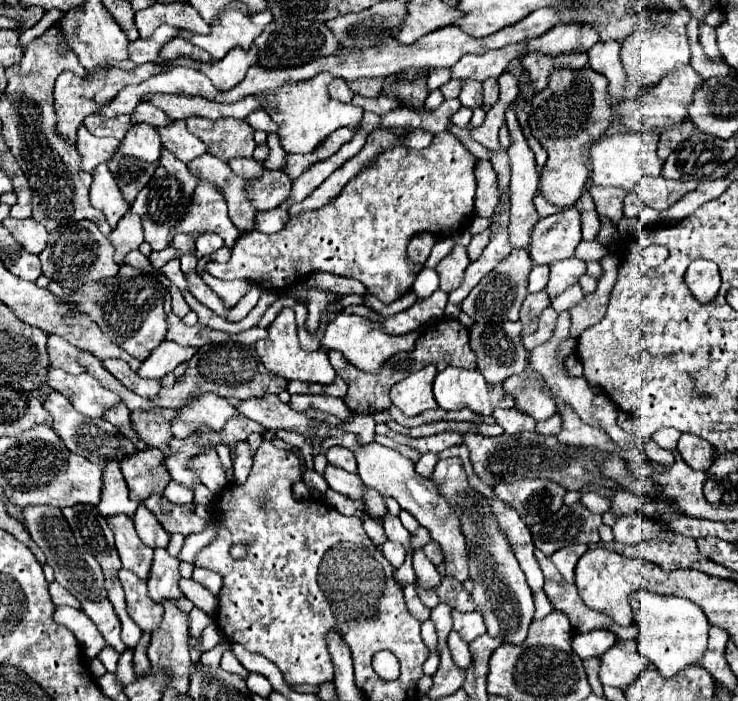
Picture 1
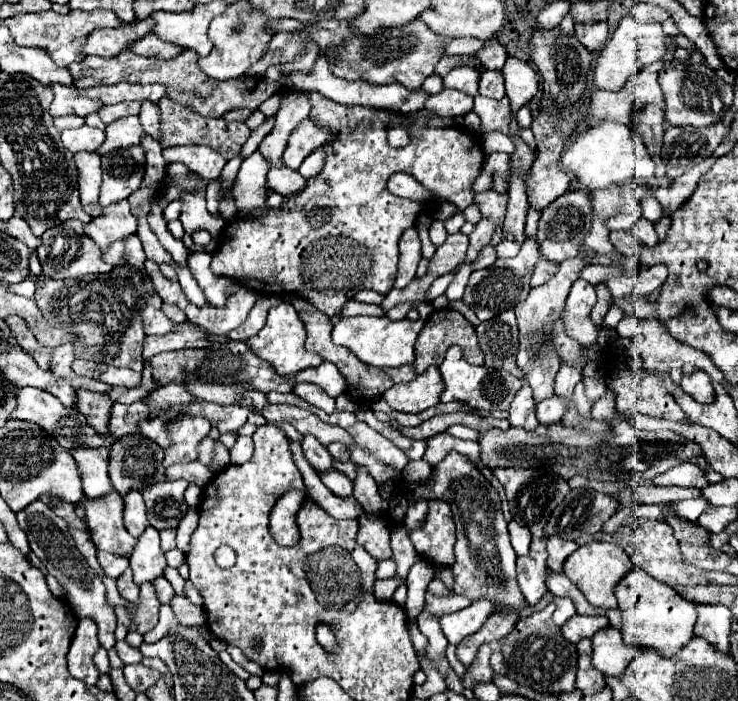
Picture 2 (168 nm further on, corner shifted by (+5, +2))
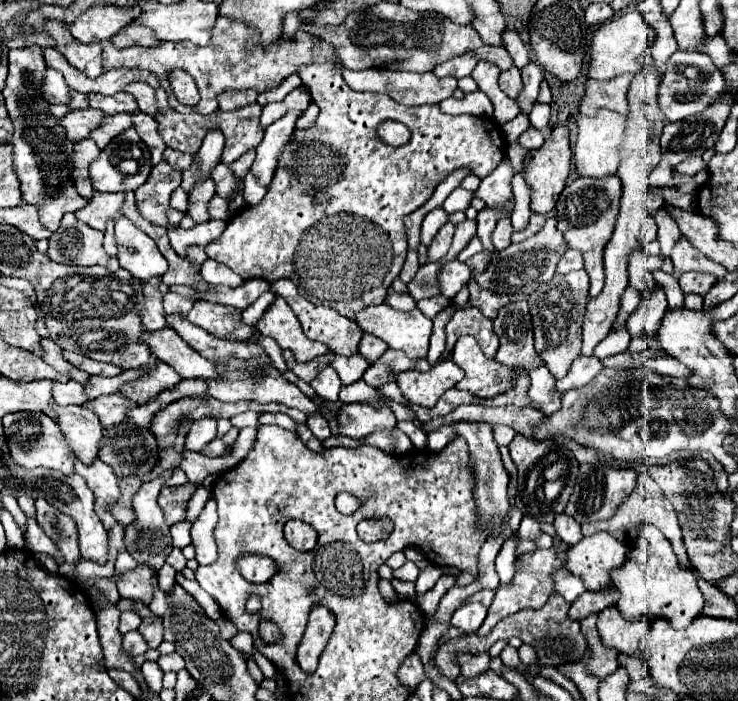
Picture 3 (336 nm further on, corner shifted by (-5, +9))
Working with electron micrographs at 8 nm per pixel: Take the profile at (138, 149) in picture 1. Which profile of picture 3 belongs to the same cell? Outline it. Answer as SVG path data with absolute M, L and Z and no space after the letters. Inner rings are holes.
M127 112L105 116L103 126L99 126L99 130L95 130L95 134L91 134L91 138L97 142L99 148L105 148L115 136L123 134L131 126L133 126L133 120L131 120L131 114L127 114Z

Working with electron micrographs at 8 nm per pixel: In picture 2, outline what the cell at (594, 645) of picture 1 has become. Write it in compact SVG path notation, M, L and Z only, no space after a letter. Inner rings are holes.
M575 613L563 627L561 627L561 633L567 641L571 643L577 643L579 639L583 637L593 637L599 629L605 629L609 625L609 619L605 615L579 615Z

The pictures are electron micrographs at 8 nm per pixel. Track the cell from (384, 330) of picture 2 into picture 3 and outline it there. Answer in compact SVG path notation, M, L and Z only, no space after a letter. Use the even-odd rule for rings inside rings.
M379 304L379 306L367 306L363 310L357 312L355 316L357 326L361 328L361 332L365 334L373 334L377 338L381 338L389 348L393 350L403 350L409 358L417 360L417 358L425 358L427 356L427 348L429 348L429 336L431 336L431 320L427 316L423 316L417 308L411 312L399 312L389 308L387 304Z

